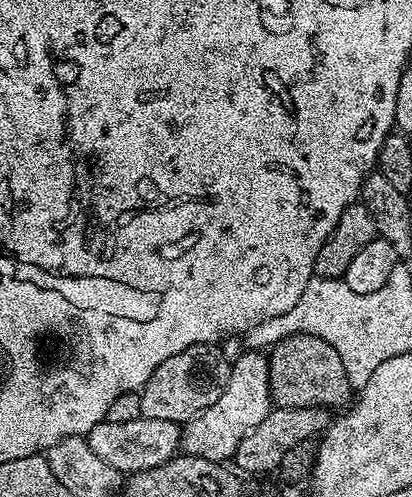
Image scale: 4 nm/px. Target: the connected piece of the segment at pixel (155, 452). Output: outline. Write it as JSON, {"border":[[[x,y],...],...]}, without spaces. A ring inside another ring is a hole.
{"border":[[[142,416],[129,423],[97,423],[93,431],[86,435],[89,447],[100,459],[105,459],[120,475],[130,475],[137,471],[149,471],[149,467],[161,467],[161,463],[176,456],[181,449],[180,422],[169,419],[149,419]]]}

